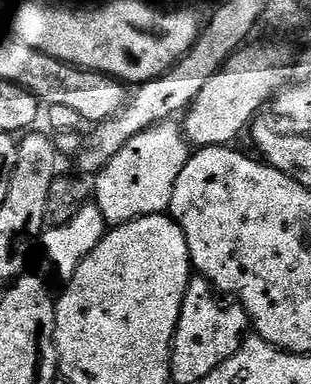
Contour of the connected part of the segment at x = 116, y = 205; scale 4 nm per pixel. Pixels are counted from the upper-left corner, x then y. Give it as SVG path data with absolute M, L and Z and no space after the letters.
M177 120L161 122L129 140L111 156L93 182L92 197L106 223L115 227L143 216L166 213L171 196L175 196L175 180L179 180L179 172L183 172L190 153L191 143Z

